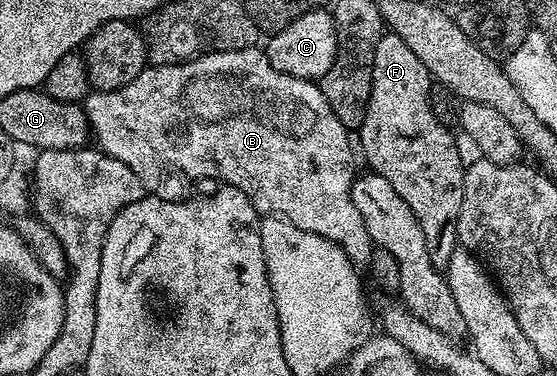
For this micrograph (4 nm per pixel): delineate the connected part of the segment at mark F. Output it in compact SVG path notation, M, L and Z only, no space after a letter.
M394 31L384 32L377 43L377 51L373 55L373 87L369 95L369 107L363 124L357 130L359 141L363 144L363 153L374 172L379 173L389 183L393 183L393 191L409 203L417 223L421 223L421 231L425 231L425 243L429 247L431 261L441 271L446 270L447 260L457 247L455 224L461 215L461 199L463 198L463 175L465 160L459 154L459 145L455 137L446 129L431 110L429 94L433 78L427 72L425 63L413 55L409 43L401 39Z

